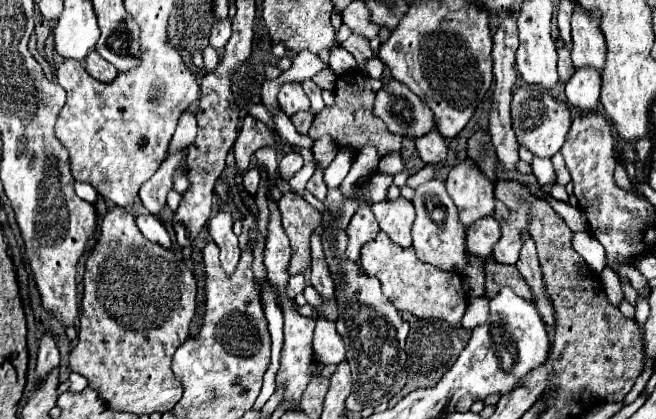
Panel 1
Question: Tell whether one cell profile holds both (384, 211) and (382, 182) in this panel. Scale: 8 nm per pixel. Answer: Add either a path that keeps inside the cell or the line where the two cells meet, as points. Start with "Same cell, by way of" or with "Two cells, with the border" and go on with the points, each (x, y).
Two cells, with the border (367, 183), (371, 189), (371, 192), (369, 193), (368, 197), (372, 202), (381, 202), (386, 200)

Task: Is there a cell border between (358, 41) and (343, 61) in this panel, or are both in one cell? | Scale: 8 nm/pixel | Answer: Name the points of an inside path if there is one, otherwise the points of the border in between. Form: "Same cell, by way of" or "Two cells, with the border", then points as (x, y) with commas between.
Two cells, with the border (339, 44), (344, 50), (352, 53), (360, 69)

